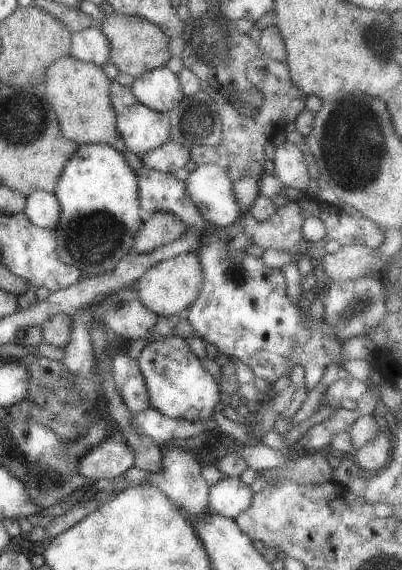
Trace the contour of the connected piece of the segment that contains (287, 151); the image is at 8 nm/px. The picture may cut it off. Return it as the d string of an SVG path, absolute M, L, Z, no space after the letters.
M285 142L276 147L275 174L283 185L306 192L310 183L310 177L305 149L299 145Z

